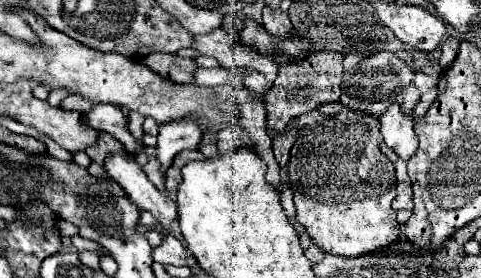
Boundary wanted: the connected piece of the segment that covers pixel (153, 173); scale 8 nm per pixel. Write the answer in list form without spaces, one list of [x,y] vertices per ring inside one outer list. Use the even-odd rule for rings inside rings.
[[[150,157],[148,163],[144,165],[144,173],[148,175],[150,181],[156,183],[156,187],[158,187],[160,191],[164,191],[164,193],[168,195],[168,189],[164,187],[164,177],[162,177],[162,173],[160,173],[160,163],[158,163],[154,157]]]

